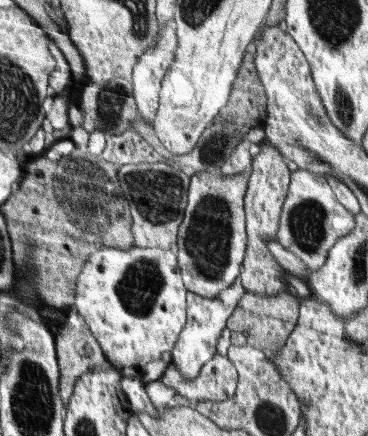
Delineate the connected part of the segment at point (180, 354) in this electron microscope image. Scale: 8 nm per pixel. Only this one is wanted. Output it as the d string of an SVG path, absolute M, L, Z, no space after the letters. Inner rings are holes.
M241 280L232 283L232 288L226 288L216 298L209 299L194 293L187 295L187 325L179 336L178 342L172 348L172 360L174 366L179 368L186 381L195 380L203 371L203 366L208 361L215 359L216 340L220 332L227 328L230 319L239 304L239 300L245 293Z

